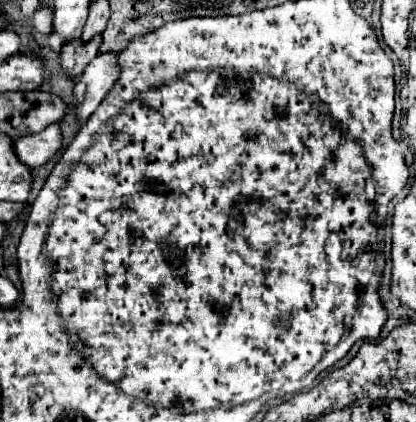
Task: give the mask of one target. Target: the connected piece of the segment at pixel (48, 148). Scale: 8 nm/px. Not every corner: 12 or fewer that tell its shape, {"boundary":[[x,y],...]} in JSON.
{"boundary":[[62,128],[16,140],[16,152],[30,168],[44,166],[62,150]]}

